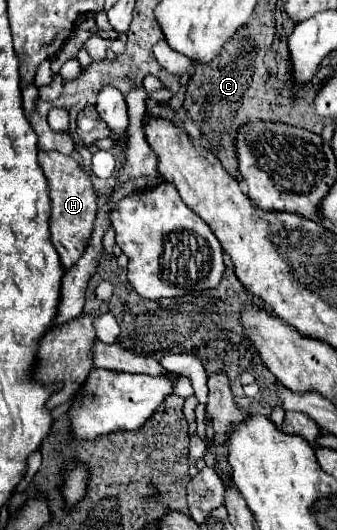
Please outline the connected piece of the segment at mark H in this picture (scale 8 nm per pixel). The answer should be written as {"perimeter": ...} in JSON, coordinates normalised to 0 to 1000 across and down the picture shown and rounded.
{"perimeter":[[[116,285],[110,308],[145,342],[145,360],[151,360],[151,383],[157,383],[151,451],[181,485],[187,504],[211,508],[246,481],[252,466],[264,462],[276,417],[288,406],[288,372],[264,330],[240,319],[240,311],[217,296],[181,292],[169,285]]]}

